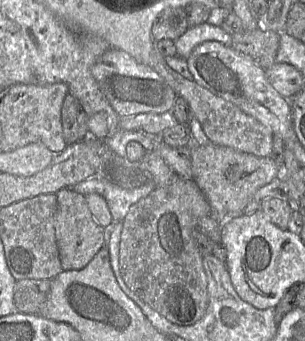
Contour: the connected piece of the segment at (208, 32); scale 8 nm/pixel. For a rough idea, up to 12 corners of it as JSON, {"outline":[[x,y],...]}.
{"outline":[[207,22],[189,27],[174,42],[187,59],[205,41],[230,47],[231,35]]}

